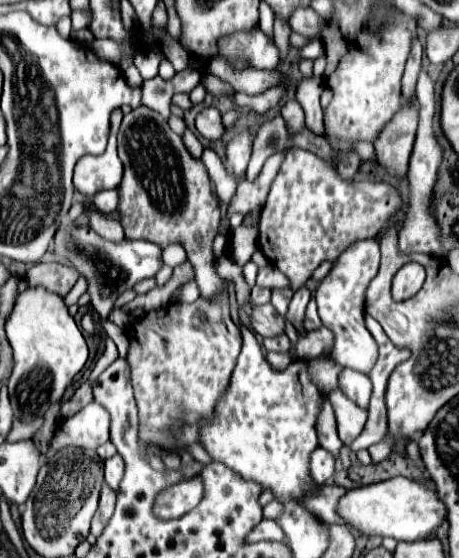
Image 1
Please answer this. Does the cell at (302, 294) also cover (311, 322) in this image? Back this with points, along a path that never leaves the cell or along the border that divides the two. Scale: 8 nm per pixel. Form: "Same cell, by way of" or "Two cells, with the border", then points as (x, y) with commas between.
Two cells, with the border (307, 331), (303, 327), (303, 321), (305, 318), (305, 311), (308, 302), (312, 298)

